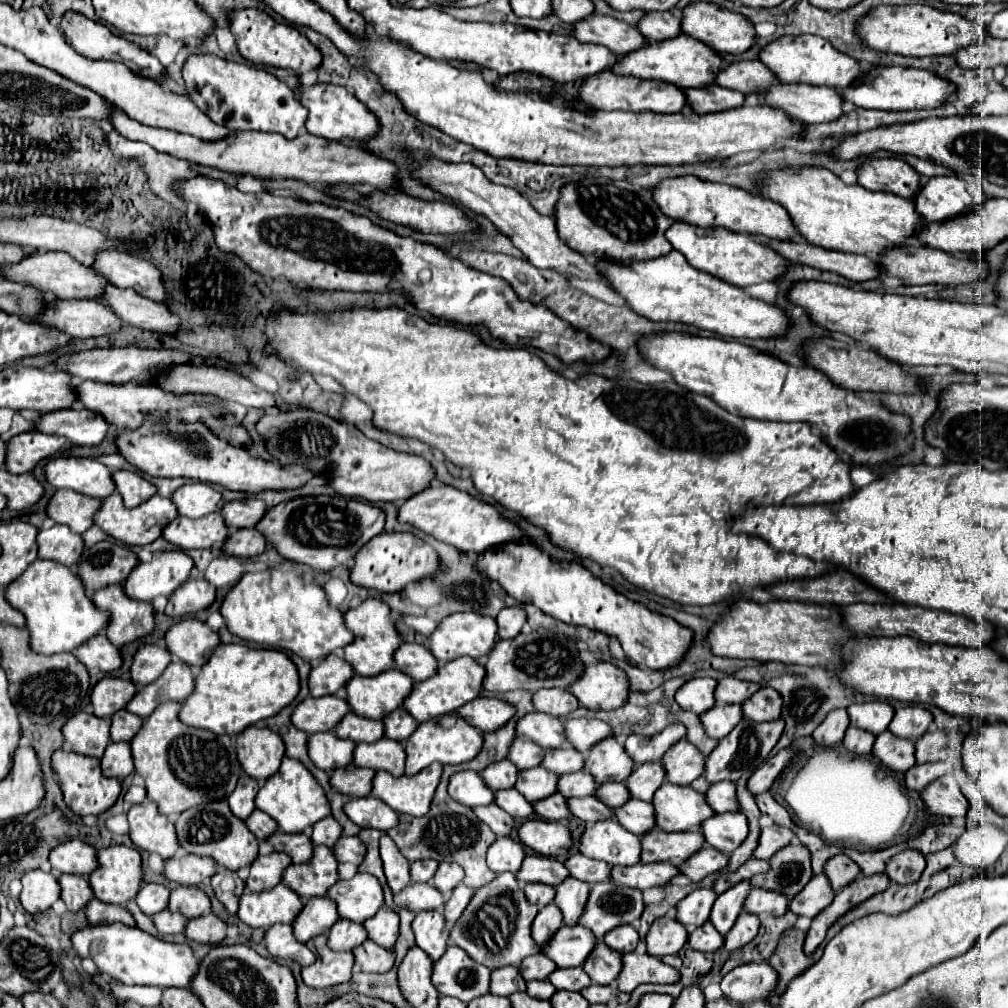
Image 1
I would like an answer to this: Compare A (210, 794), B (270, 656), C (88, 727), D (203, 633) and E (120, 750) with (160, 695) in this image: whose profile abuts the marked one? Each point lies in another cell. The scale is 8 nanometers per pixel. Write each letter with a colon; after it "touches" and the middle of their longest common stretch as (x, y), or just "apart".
A: touches (159, 705)
B: touches (193, 687)
C: apart
D: touches (184, 662)
E: apart

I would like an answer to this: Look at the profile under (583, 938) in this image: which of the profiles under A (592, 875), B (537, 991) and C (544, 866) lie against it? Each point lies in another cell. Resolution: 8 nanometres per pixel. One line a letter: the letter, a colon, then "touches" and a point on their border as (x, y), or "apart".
A: apart
B: apart
C: apart

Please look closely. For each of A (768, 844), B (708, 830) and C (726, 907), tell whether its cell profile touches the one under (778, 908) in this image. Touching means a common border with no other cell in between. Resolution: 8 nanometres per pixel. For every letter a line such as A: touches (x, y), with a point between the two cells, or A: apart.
A: apart
B: apart
C: touches (745, 899)

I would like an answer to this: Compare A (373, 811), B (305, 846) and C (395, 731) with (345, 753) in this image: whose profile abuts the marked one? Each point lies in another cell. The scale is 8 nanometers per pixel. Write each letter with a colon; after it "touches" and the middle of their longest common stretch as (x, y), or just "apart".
A: apart
B: apart
C: apart

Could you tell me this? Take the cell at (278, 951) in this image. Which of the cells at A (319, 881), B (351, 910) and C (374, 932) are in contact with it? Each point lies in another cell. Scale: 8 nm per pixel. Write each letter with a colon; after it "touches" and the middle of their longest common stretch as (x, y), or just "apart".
A: apart
B: apart
C: apart

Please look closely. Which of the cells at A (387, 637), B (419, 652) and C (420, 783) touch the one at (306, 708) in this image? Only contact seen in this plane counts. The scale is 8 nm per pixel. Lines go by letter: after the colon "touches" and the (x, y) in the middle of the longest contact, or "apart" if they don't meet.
A: apart
B: apart
C: apart

